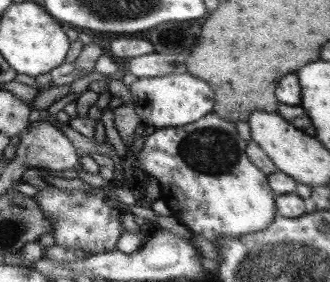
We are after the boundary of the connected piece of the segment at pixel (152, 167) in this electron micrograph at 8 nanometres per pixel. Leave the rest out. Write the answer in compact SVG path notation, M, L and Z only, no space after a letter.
M210 113L191 124L173 128L157 128L153 133L143 138L140 143L143 144L143 147L138 152L137 167L146 174L157 179L160 190L159 198L165 203L165 206L171 210L172 216L185 226L191 234L201 234L203 238L206 238L212 244L216 244L216 240L219 237L235 238L250 232L259 232L273 220L273 217L276 214L276 208L274 207L275 194L267 184L266 174L262 173L256 166L253 166L253 163L248 159L248 156L246 155L246 140L243 140L238 135L235 124L231 124L231 122L222 120L221 117L217 117L215 114Z

